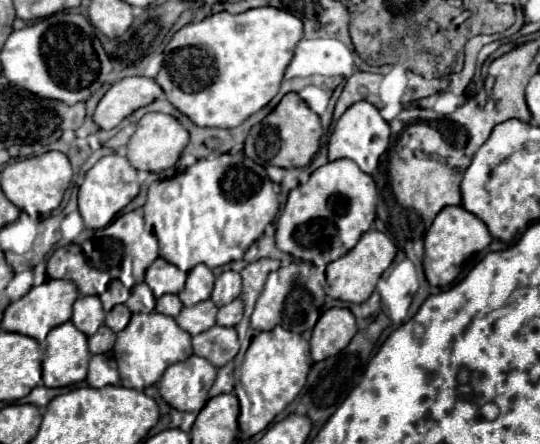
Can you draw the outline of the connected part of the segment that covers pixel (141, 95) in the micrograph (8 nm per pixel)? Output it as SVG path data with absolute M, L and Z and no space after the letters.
M144 76L122 78L120 82L112 84L112 88L98 102L98 108L94 112L94 122L102 130L116 128L134 110L148 106L162 96L164 92L154 78L144 78Z

